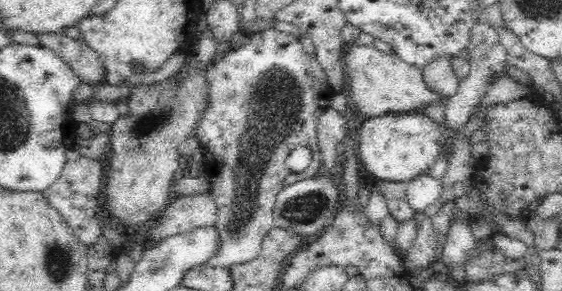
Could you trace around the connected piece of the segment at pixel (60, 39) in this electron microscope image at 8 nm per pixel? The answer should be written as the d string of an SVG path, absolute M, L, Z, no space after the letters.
M44 32L36 35L42 47L51 48L70 65L70 68L80 77L82 84L90 87L104 84L102 80L106 69L94 49L64 32Z

